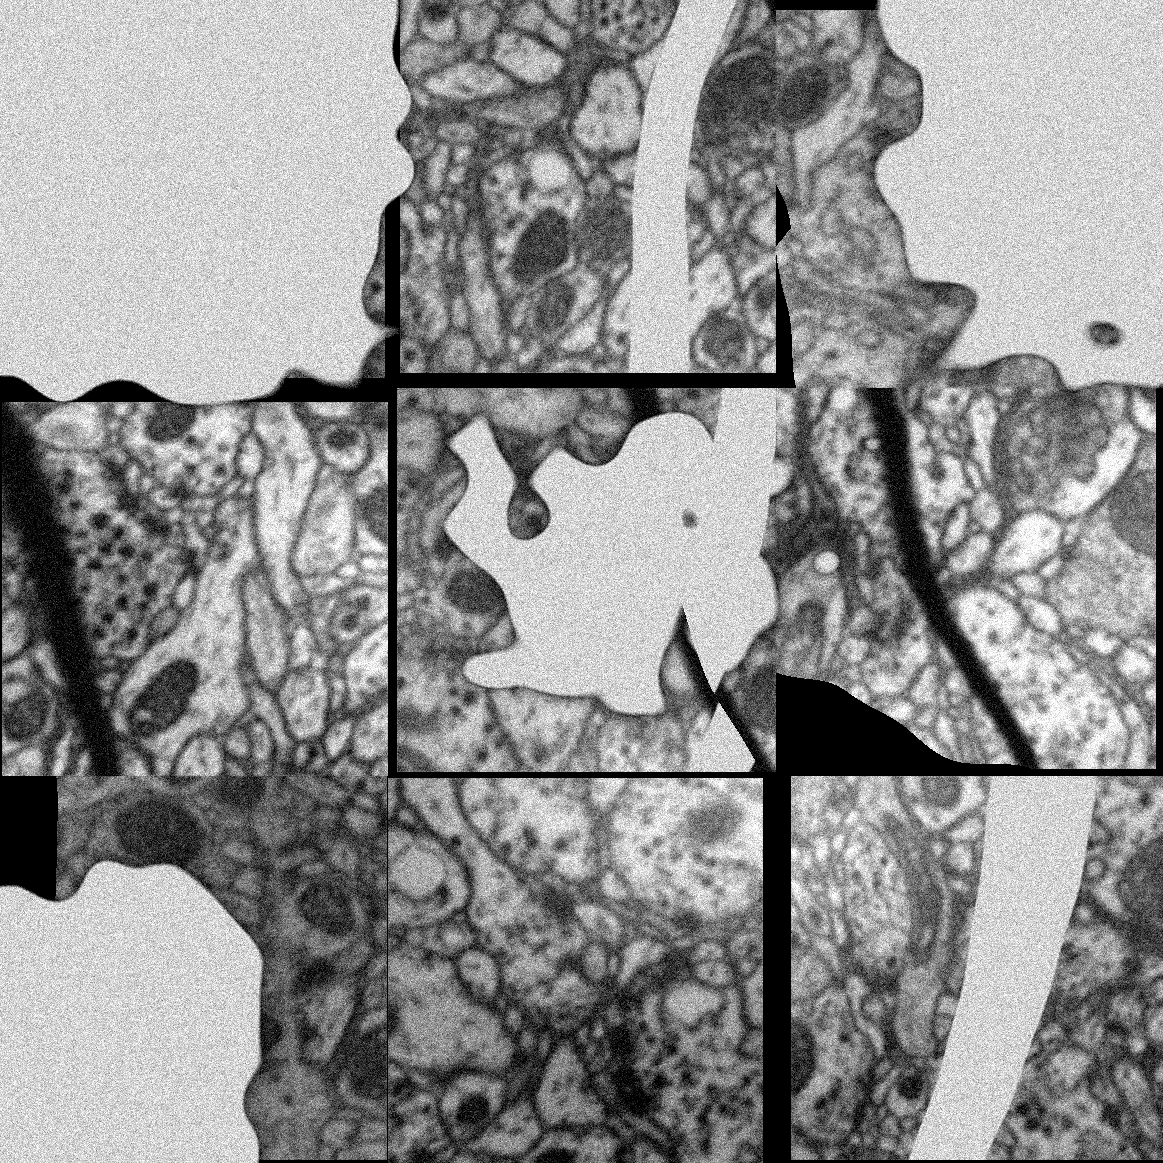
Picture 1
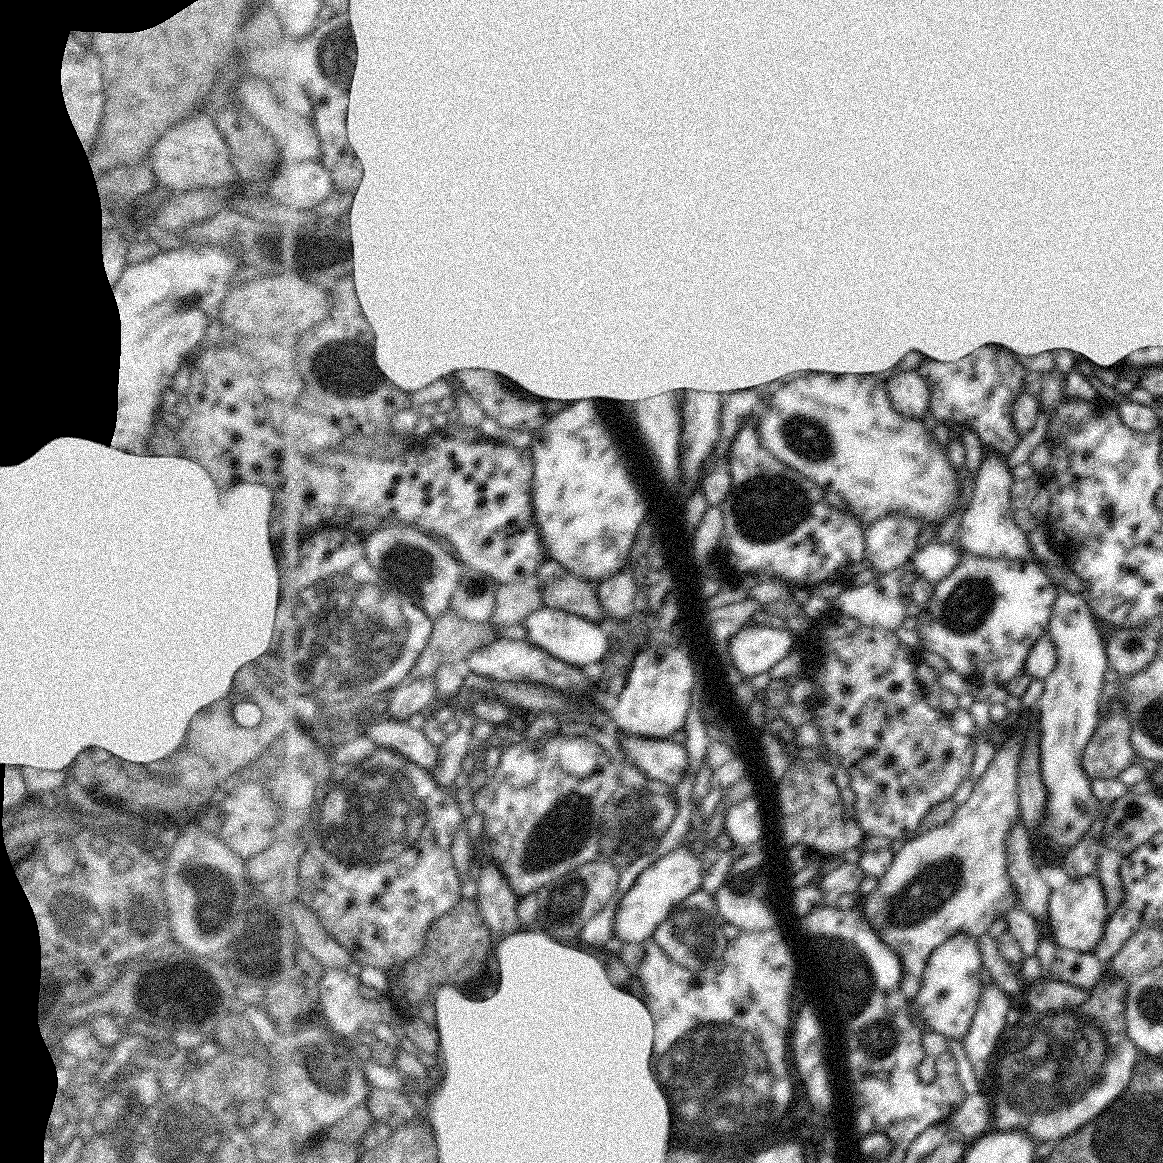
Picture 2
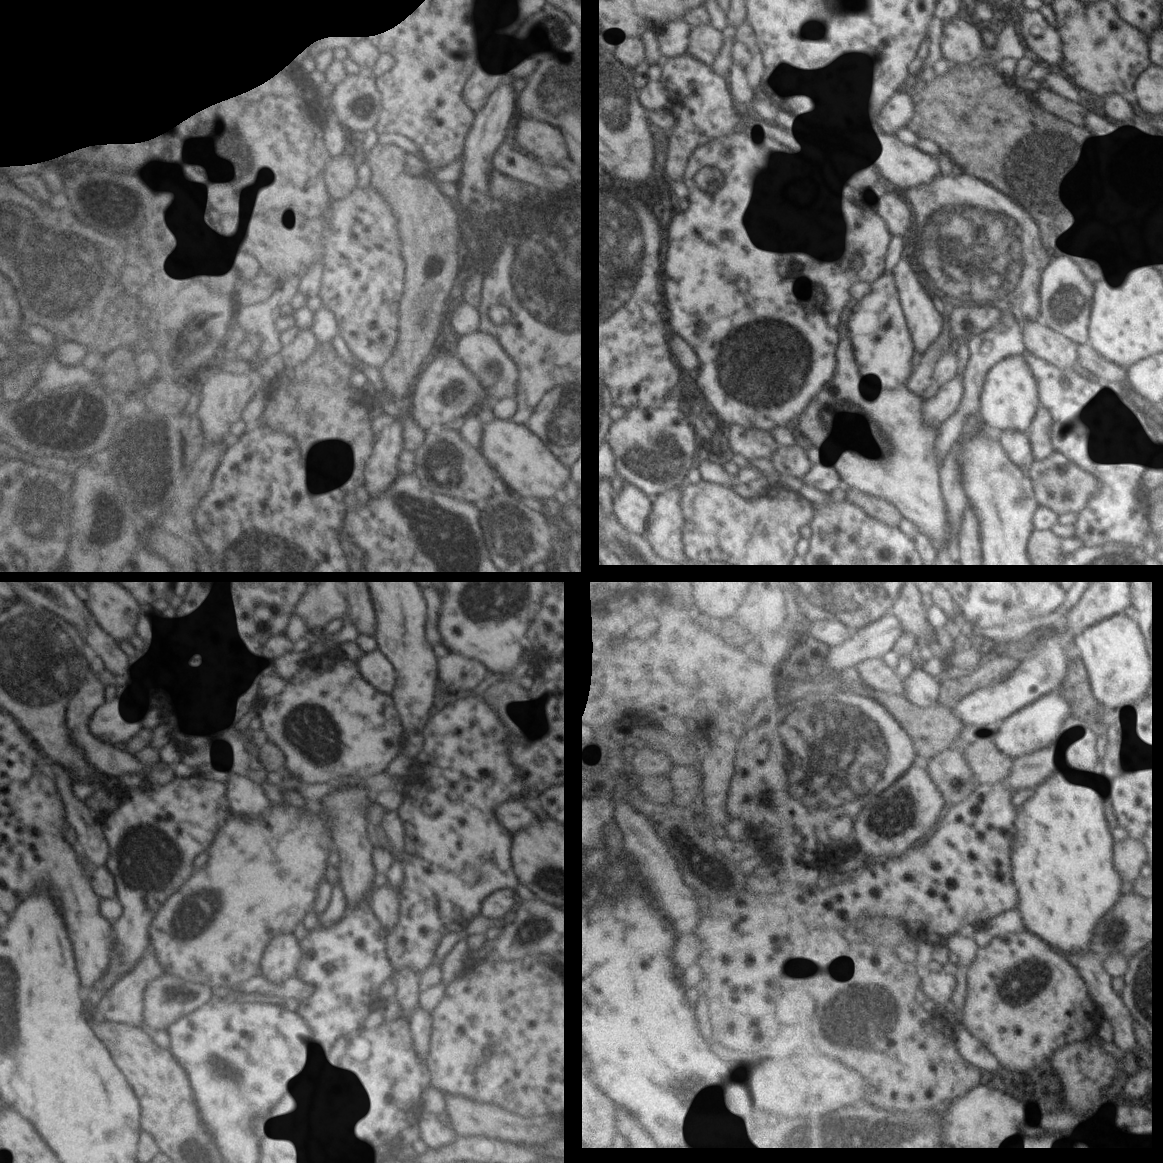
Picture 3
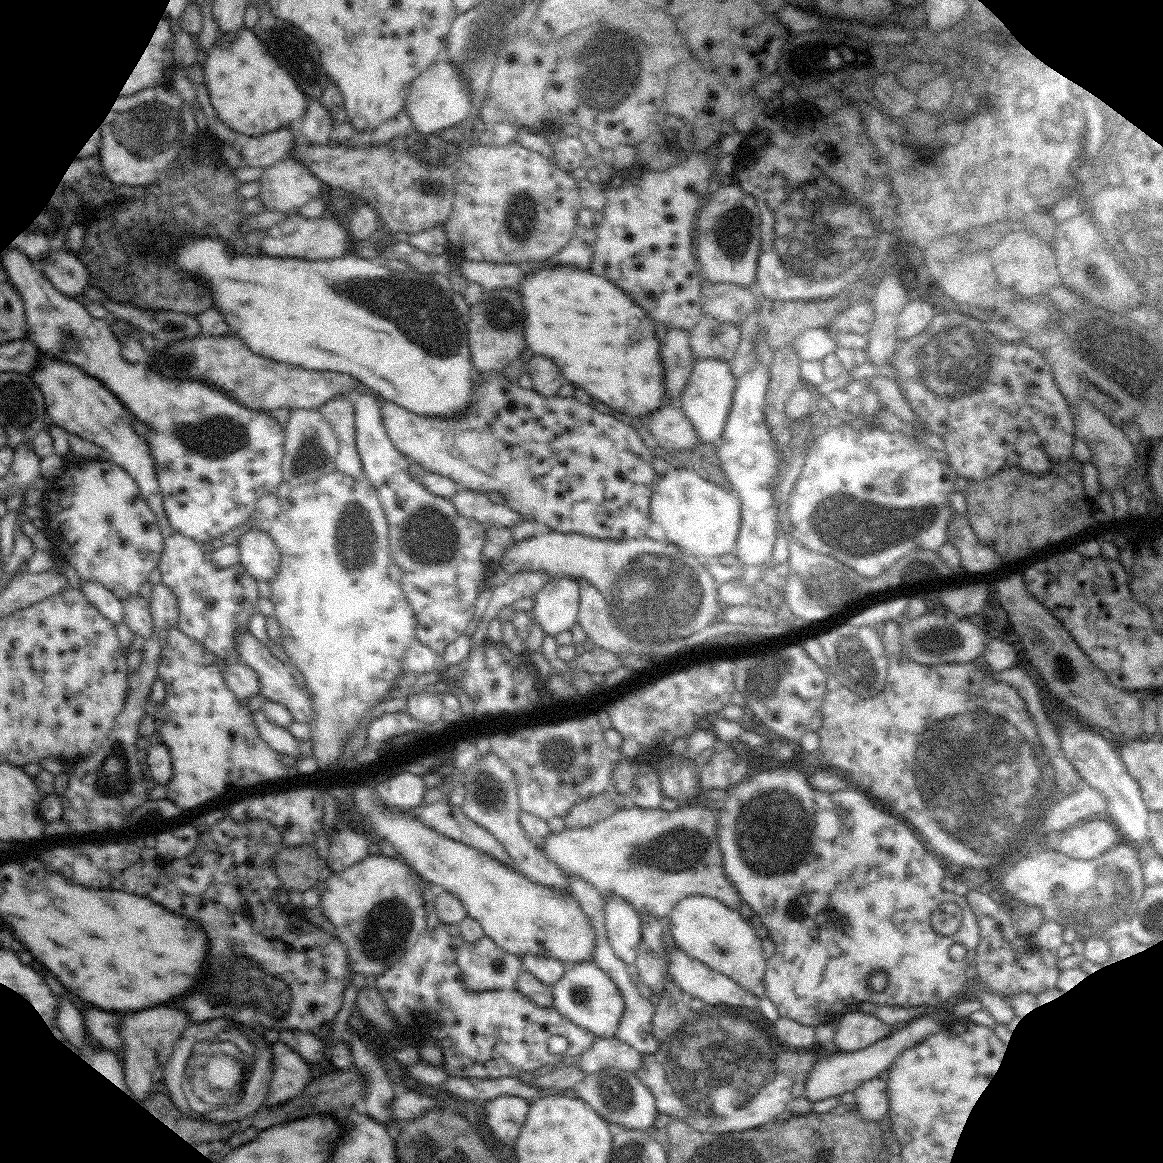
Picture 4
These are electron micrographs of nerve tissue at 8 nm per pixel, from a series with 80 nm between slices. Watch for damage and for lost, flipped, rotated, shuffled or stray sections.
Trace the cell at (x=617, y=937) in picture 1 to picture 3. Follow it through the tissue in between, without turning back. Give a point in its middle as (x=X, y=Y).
(x=407, y=996)

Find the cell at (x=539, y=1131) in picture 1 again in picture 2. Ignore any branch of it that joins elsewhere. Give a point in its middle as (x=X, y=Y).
(x=934, y=561)

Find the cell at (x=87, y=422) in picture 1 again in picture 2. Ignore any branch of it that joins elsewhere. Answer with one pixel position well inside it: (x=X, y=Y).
(x=877, y=605)

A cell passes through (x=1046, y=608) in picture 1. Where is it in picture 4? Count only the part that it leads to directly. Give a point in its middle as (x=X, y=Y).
(x=872, y=1098)

